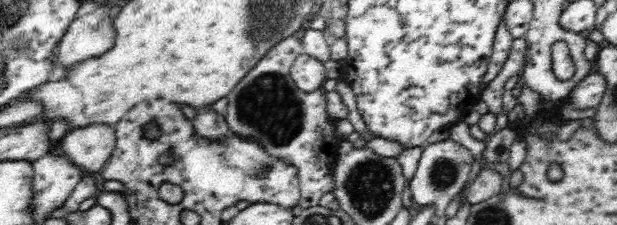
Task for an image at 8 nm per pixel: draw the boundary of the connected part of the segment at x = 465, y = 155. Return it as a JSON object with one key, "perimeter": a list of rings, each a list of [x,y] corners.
{"perimeter":[[[452,138],[427,143],[423,146],[416,171],[408,184],[413,201],[425,207],[435,205],[437,209],[447,208],[467,185],[472,166],[476,167],[476,162],[471,151]]]}

